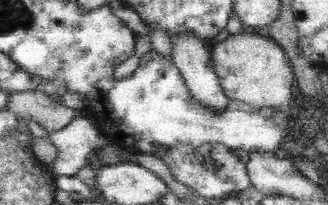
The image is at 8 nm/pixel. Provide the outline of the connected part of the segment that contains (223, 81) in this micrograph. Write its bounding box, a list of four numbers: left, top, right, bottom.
[210,32,294,111]

